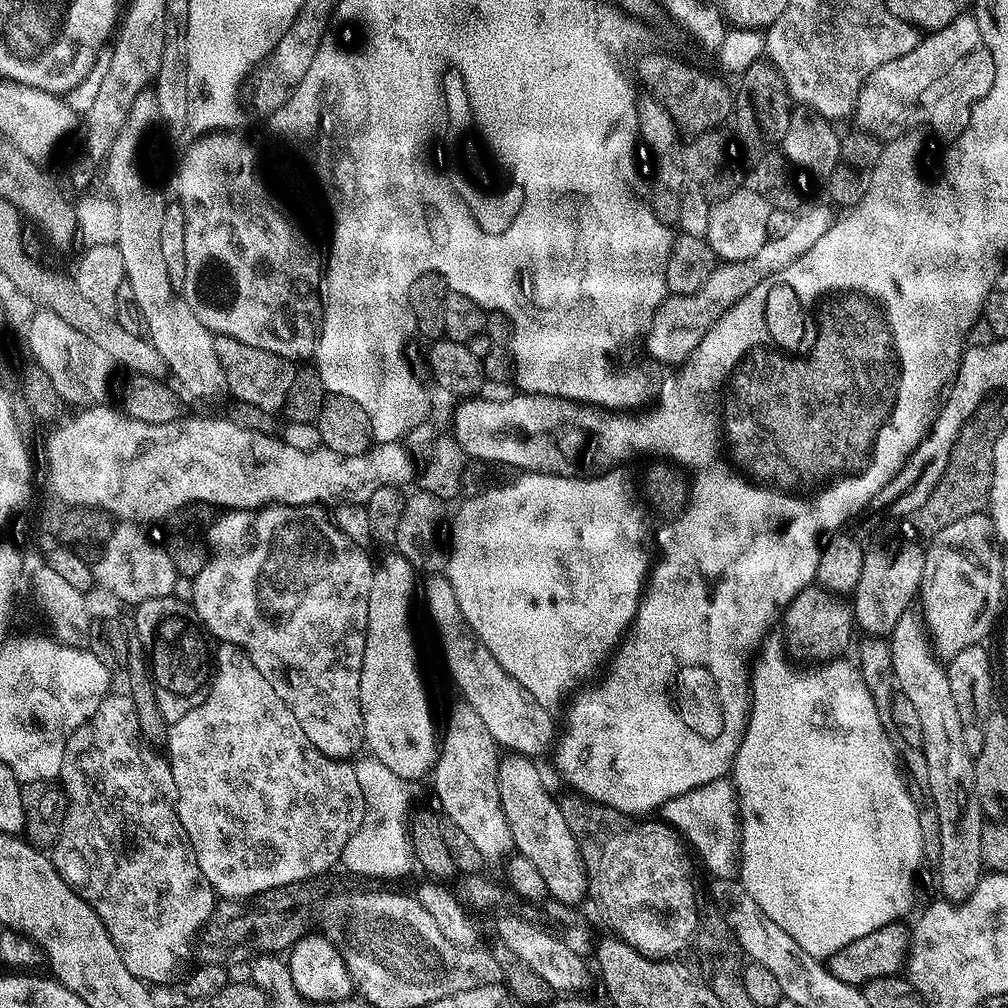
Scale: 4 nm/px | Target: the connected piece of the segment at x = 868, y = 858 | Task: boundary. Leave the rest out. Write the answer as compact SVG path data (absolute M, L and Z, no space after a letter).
M767 644L763 645L764 652L755 653L756 665L753 663L750 668L750 707L730 769L730 783L740 818L738 879L750 898L754 898L761 914L770 918L770 922L782 926L782 930L786 930L786 934L790 934L790 938L794 938L794 942L798 942L806 954L831 958L850 942L866 938L866 934L904 918L912 904L912 884L918 880L912 873L912 856L920 856L920 850L918 846L910 846L910 836L898 828L902 820L900 814L910 812L904 808L904 784L896 784L896 760L890 759L898 748L892 744L893 737L886 727L885 717L884 720L880 717L881 709L871 697L857 665L851 659L844 660L848 658L832 658L827 662L813 663L816 664L813 668L795 668L778 645Z

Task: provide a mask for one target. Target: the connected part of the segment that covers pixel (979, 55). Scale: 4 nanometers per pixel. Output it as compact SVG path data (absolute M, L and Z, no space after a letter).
M959 16L946 27L929 31L910 54L902 54L902 58L894 58L894 62L886 62L870 74L856 103L859 127L887 142L924 126L920 124L963 121L994 86L995 73L994 58L982 38L982 30L978 30L976 17Z

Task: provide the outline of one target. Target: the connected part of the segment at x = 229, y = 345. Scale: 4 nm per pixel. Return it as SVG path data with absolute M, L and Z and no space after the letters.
M216 336L214 350L218 350L218 360L226 370L228 389L233 397L236 395L241 400L241 405L257 407L275 414L283 409L298 369L293 361L229 336Z

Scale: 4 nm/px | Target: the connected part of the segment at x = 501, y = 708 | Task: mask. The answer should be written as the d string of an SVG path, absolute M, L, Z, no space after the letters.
M428 574L424 580L424 608L436 627L436 636L440 639L440 652L444 655L444 664L456 683L459 695L475 712L482 717L490 738L494 738L501 749L517 752L523 756L540 758L548 748L548 743L558 736L556 724L547 707L536 703L527 690L519 684L482 646L480 639L474 635L454 598L454 586L450 586L447 575Z

